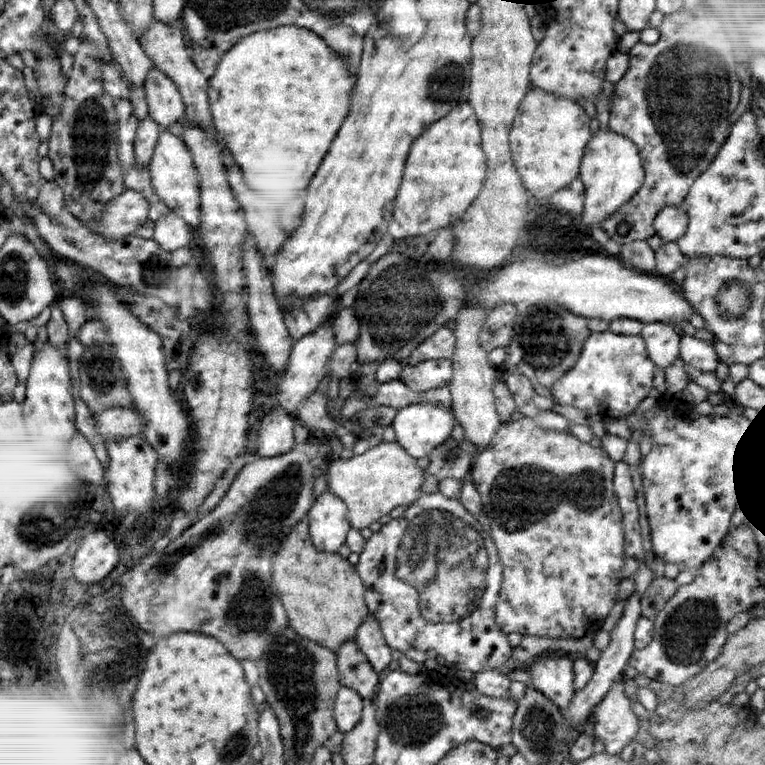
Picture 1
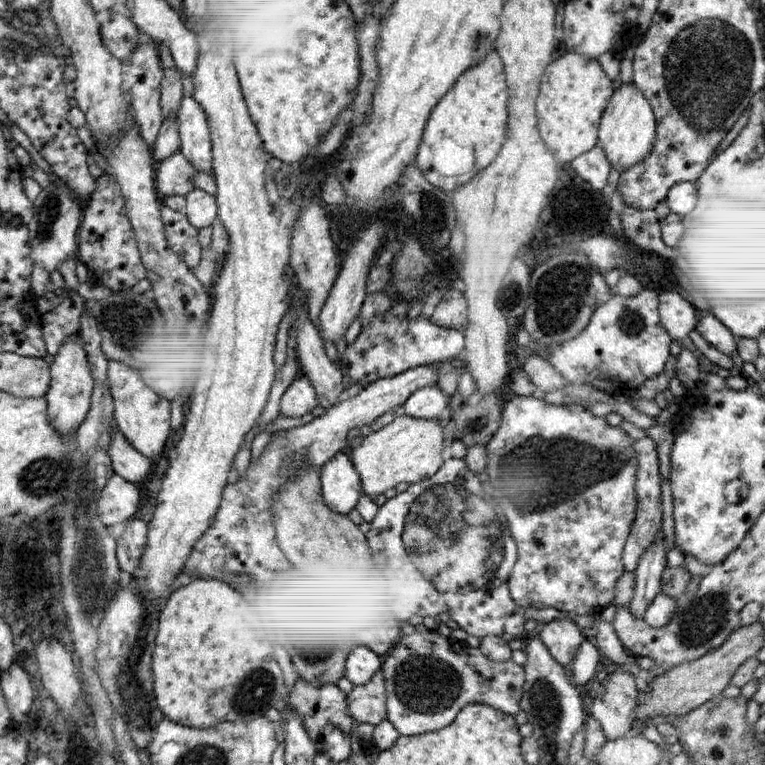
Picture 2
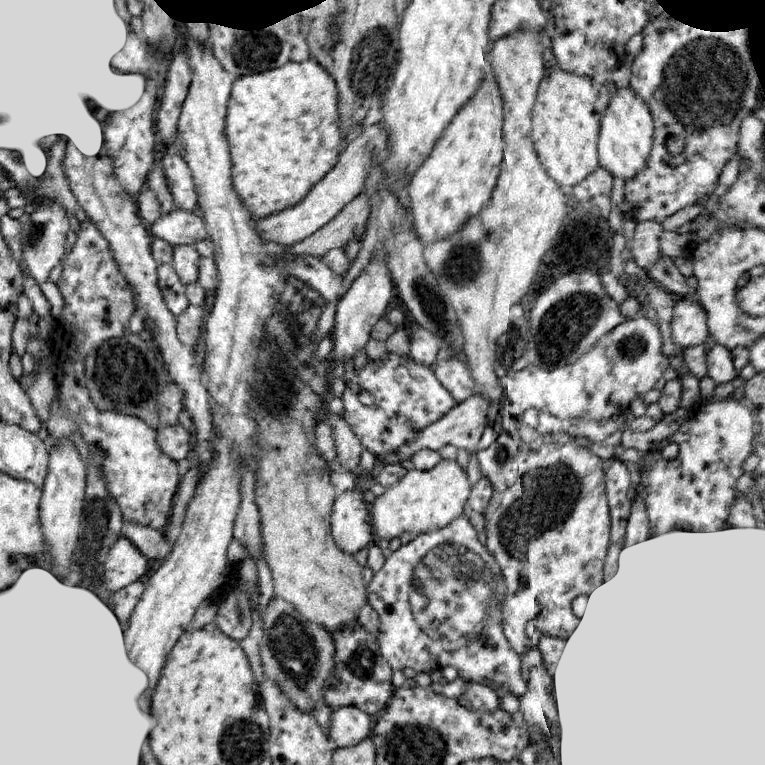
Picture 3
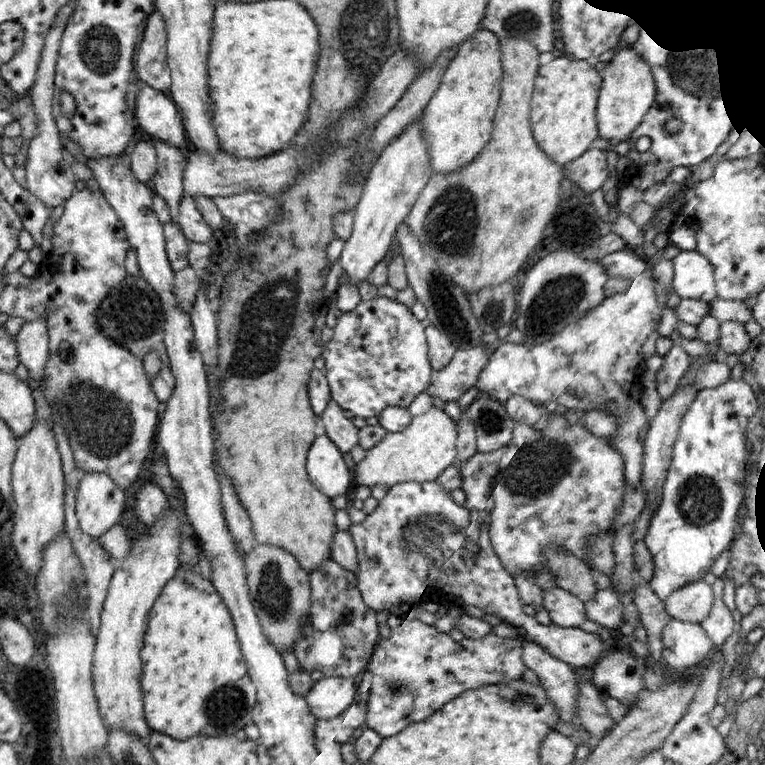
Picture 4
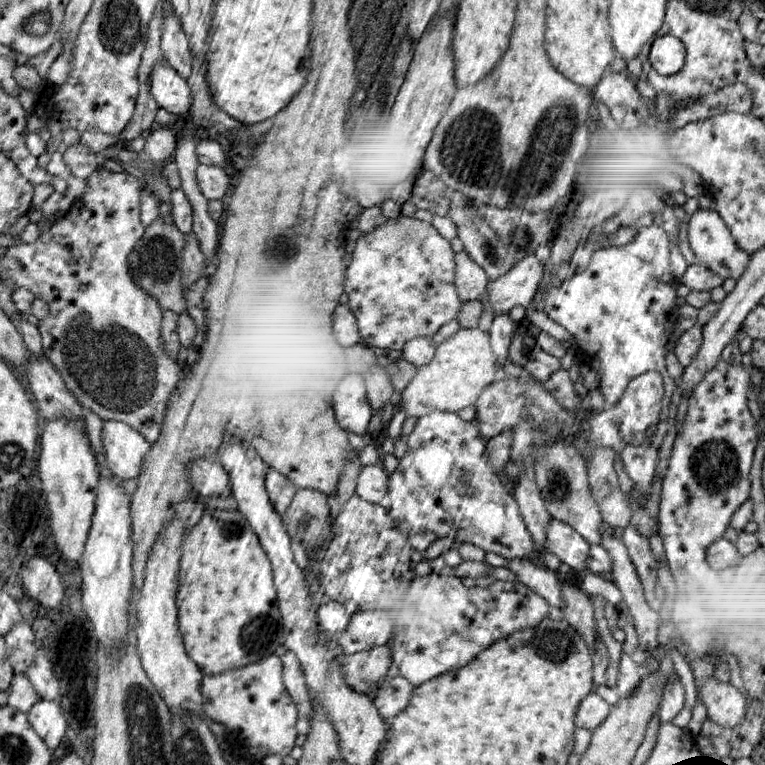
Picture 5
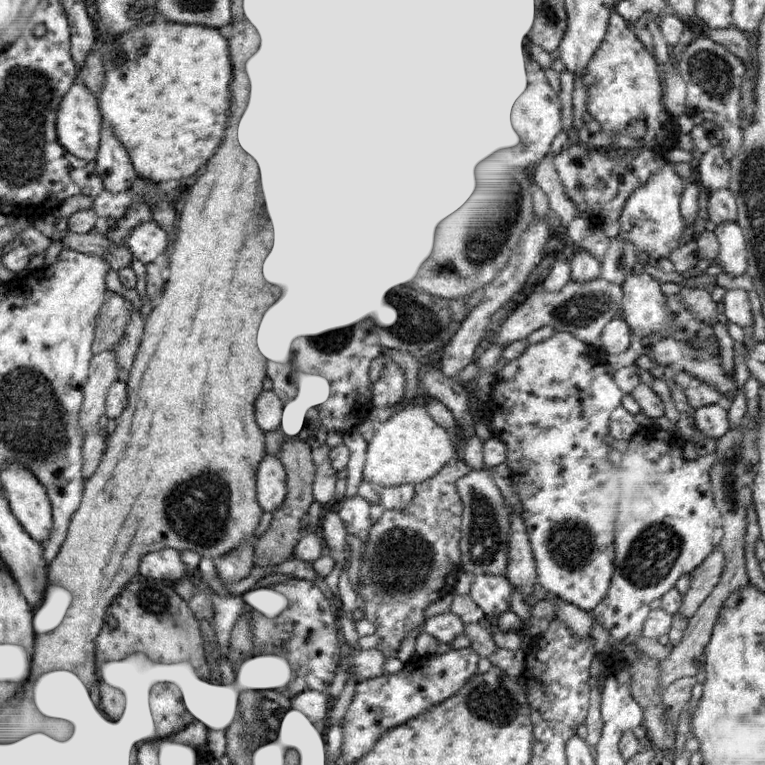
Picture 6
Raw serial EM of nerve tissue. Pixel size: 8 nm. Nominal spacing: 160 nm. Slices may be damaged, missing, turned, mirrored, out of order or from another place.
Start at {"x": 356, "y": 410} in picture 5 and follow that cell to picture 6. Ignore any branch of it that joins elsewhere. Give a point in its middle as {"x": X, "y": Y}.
{"x": 272, "y": 474}

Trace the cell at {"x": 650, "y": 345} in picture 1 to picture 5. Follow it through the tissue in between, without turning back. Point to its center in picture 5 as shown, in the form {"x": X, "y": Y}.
{"x": 710, "y": 239}

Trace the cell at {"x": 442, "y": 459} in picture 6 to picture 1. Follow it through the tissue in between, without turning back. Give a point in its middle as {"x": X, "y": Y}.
{"x": 387, "y": 478}

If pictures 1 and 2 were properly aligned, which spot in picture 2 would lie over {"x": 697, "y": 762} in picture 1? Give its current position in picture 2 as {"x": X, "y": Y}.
{"x": 700, "y": 747}

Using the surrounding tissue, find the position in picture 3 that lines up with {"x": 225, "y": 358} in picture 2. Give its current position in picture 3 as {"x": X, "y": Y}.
{"x": 232, "y": 411}

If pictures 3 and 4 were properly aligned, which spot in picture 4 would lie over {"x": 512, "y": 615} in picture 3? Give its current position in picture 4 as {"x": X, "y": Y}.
{"x": 515, "y": 556}

